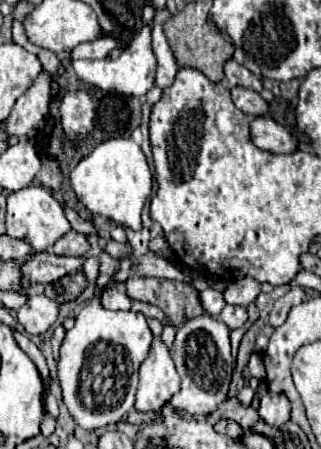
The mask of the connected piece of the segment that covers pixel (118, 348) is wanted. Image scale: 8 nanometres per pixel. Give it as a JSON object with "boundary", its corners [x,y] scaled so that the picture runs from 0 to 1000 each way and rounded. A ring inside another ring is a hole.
{"boundary":[[[283,664],[283,673],[240,699],[234,726],[209,735],[202,757],[190,762],[184,802],[178,802],[178,842],[196,873],[196,900],[209,904],[215,922],[259,958],[296,958],[327,953],[346,944],[377,940],[396,918],[414,909],[421,895],[421,869],[427,869],[427,837],[439,806],[464,793],[477,762],[477,744],[458,726],[458,713],[445,695],[346,695],[327,690],[308,673],[308,664]]]}

